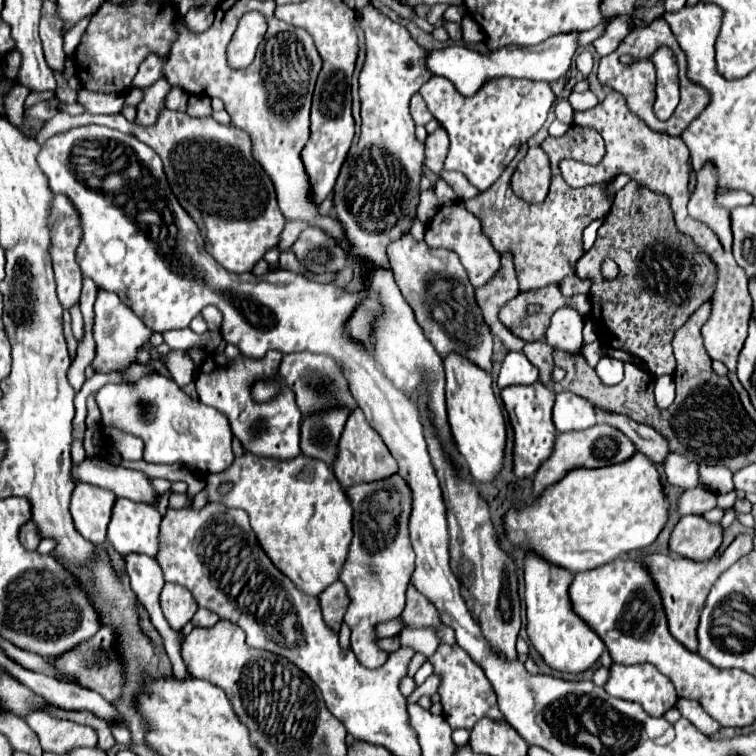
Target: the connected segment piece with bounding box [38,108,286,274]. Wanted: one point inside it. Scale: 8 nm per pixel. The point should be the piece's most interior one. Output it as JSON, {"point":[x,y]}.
{"point":[209,167]}

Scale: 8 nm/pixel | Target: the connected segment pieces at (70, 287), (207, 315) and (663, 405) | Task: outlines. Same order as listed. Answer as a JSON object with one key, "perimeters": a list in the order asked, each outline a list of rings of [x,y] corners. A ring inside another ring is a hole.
{"perimeters":[[[[54,196],[52,212],[48,216],[48,228],[52,228],[52,248],[48,252],[50,252],[50,258],[52,258],[52,268],[54,268],[54,276],[56,276],[56,284],[58,284],[58,298],[62,302],[62,306],[68,310],[72,304],[78,302],[80,290],[82,290],[80,268],[74,260],[74,250],[80,242],[82,228],[80,228],[80,218],[78,218],[76,210],[72,208],[72,204],[68,202],[66,196]]],[[[206,306],[206,308],[202,310],[202,316],[204,316],[206,324],[208,324],[208,330],[214,330],[214,332],[220,330],[222,316],[220,316],[220,310],[218,310],[216,306]]],[[[660,376],[656,378],[656,390],[654,390],[654,396],[656,396],[656,406],[660,410],[666,410],[674,398],[676,398],[676,384],[674,384],[674,378],[672,376]]]]}

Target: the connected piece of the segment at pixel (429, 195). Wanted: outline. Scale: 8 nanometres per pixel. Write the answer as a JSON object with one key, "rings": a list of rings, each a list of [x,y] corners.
{"rings":[[[433,190],[421,191],[419,194],[419,204],[417,206],[417,217],[424,223],[428,224],[438,211],[440,204]]]}

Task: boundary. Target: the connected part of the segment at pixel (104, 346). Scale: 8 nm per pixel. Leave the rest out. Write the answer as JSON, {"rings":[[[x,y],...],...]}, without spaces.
{"rings":[[[98,290],[98,298],[94,304],[94,342],[96,342],[96,358],[92,366],[96,372],[110,372],[110,370],[122,370],[130,362],[134,362],[136,350],[146,344],[152,334],[150,328],[144,326],[144,322],[126,306],[122,300],[118,300],[116,294]]]}

